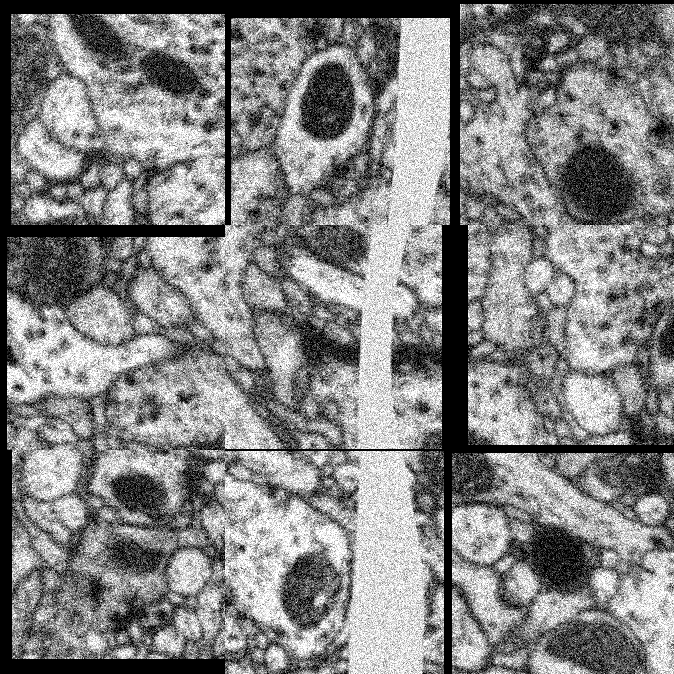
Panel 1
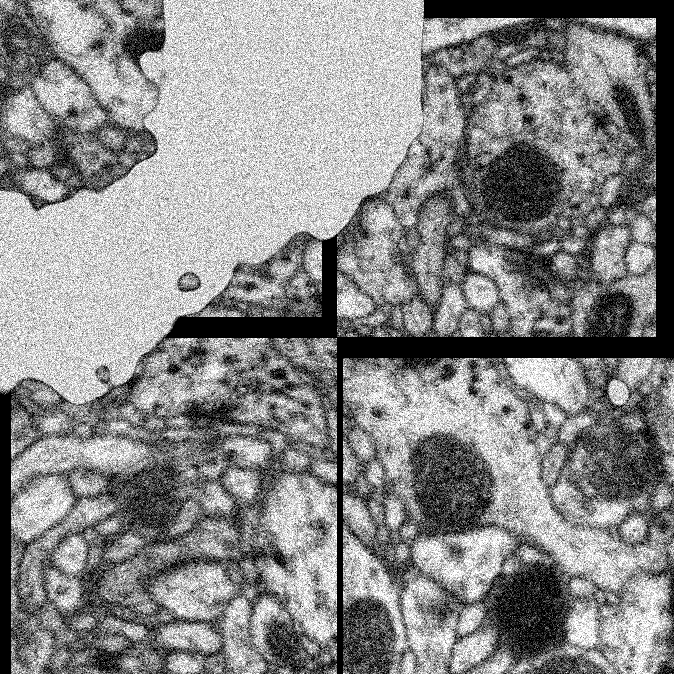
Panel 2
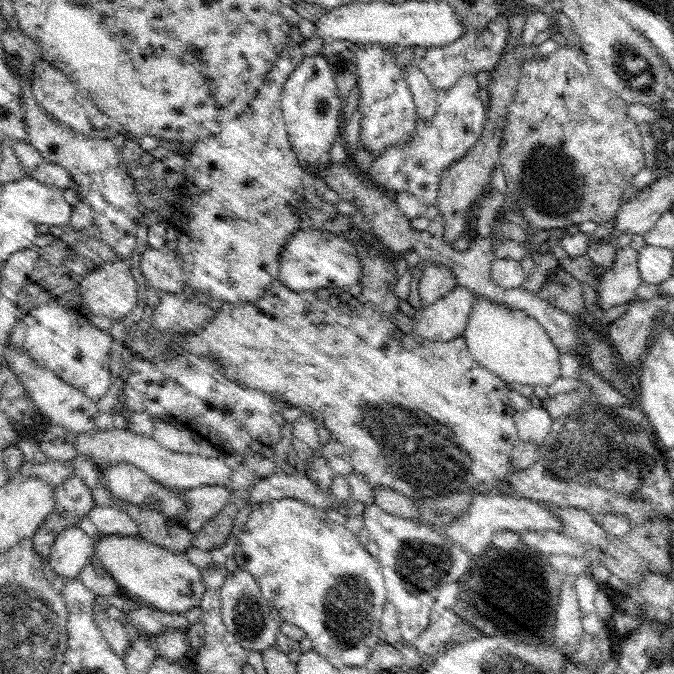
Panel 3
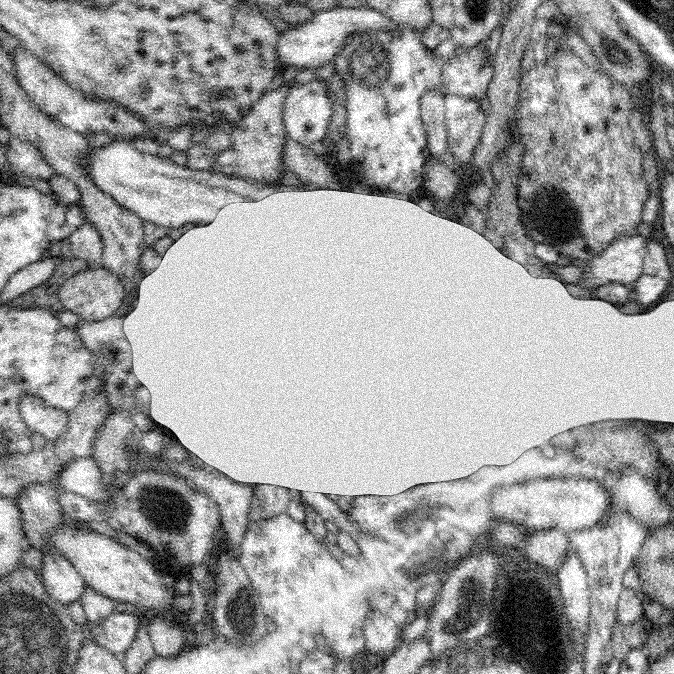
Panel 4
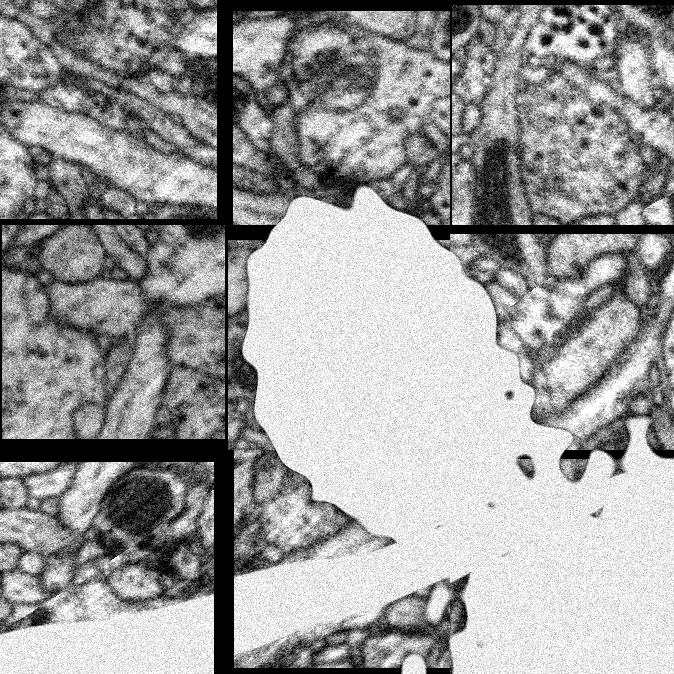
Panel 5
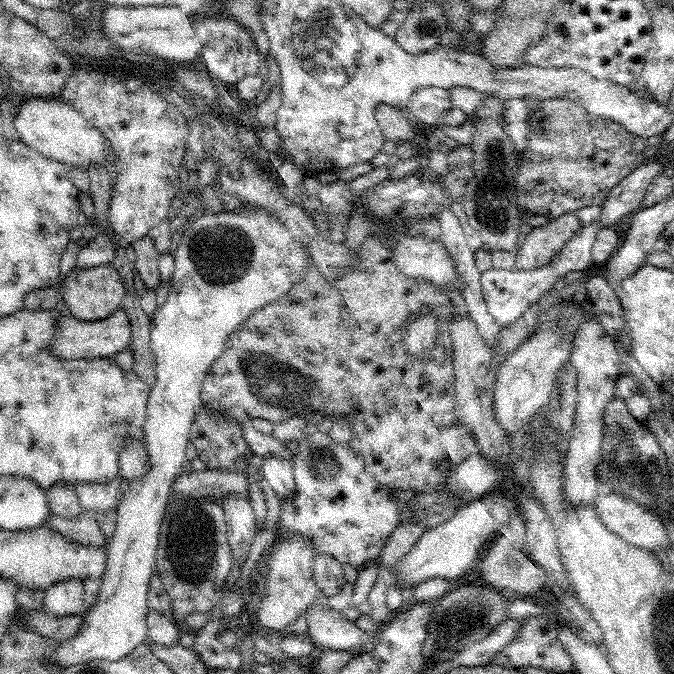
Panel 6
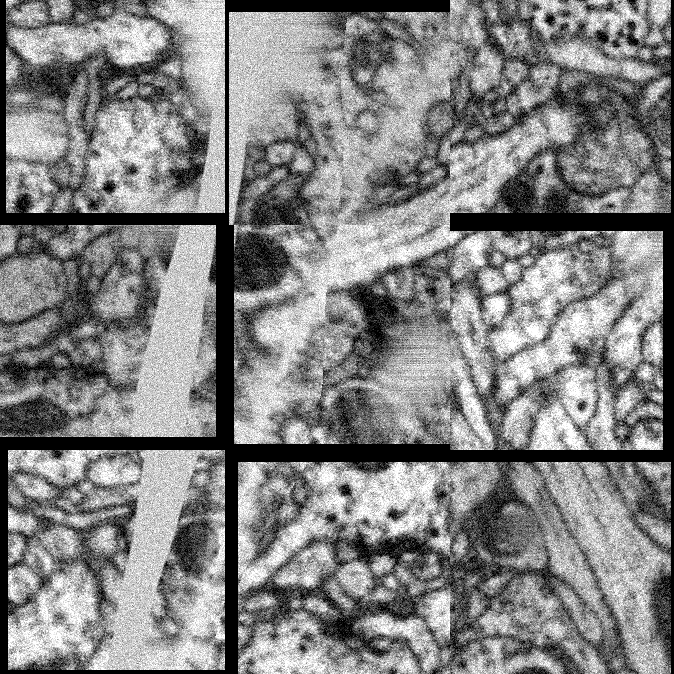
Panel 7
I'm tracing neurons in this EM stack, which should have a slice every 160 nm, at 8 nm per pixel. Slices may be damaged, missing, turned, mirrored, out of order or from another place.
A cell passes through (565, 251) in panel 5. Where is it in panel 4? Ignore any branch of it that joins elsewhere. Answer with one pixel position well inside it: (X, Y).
(623, 263)

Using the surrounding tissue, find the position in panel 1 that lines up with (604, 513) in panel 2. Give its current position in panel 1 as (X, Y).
(615, 509)

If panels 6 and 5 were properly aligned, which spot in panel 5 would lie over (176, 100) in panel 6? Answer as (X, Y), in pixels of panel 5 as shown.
(139, 91)

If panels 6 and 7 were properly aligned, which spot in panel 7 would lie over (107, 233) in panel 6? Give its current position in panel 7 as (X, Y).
(64, 231)

